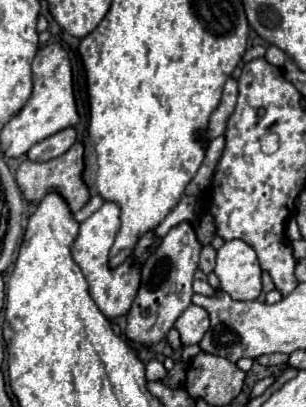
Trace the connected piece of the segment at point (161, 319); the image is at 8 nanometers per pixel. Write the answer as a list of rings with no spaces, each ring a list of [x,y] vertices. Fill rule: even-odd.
[[[188,220],[170,228],[170,232],[160,240],[160,244],[150,252],[146,262],[142,264],[142,282],[134,304],[128,312],[126,336],[140,348],[148,348],[166,338],[168,330],[174,326],[178,316],[192,304],[192,280],[198,270],[198,256],[202,244]]]

